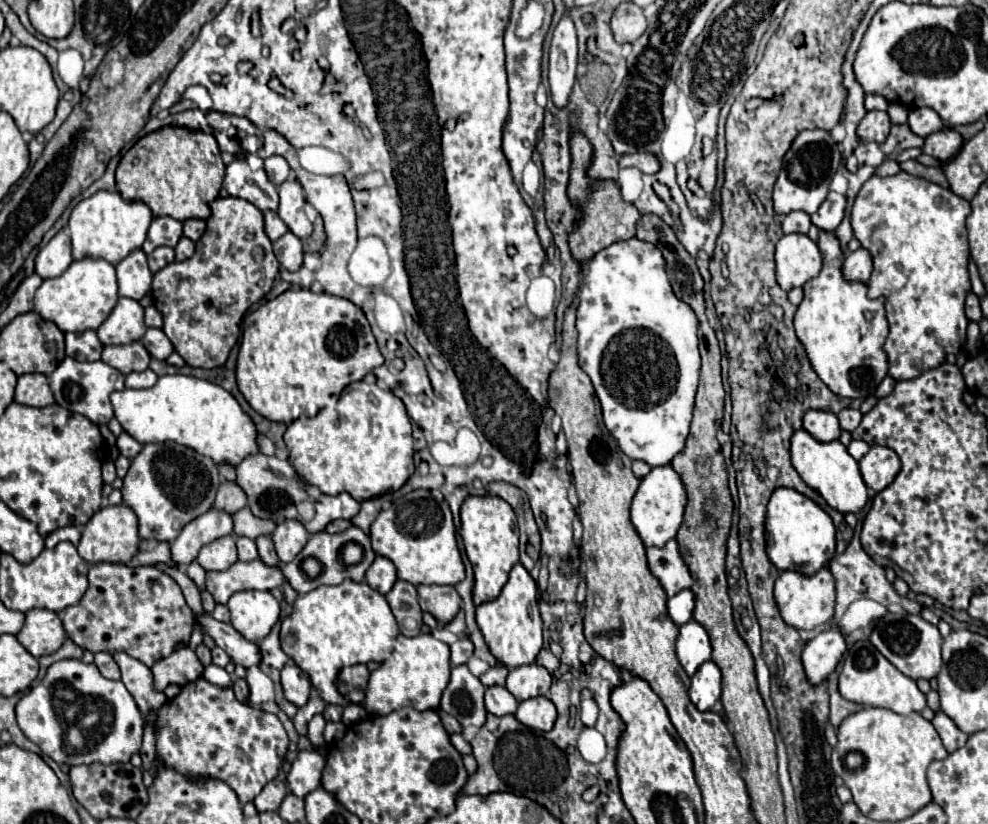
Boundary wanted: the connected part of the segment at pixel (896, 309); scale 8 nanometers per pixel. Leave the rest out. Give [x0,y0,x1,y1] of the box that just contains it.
[850,171,972,381]

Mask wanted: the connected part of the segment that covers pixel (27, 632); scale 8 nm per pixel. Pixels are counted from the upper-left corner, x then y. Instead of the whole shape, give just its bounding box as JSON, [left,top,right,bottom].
[16,609,66,659]

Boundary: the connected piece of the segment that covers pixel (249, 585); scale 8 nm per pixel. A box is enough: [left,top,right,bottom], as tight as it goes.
[206,559,284,605]

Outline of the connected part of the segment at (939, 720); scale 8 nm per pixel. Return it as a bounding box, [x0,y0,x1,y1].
[932,711,968,753]

